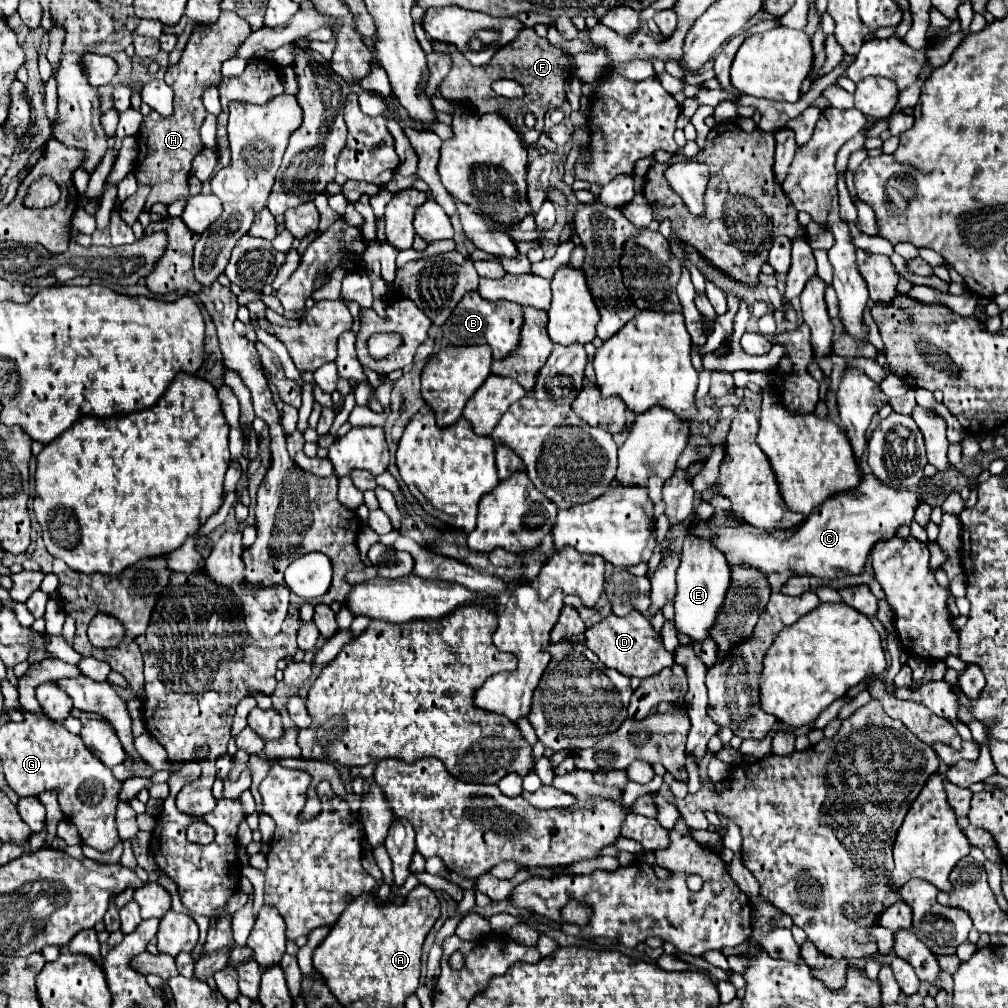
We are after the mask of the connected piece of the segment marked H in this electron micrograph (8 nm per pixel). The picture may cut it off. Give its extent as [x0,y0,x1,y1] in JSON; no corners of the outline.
[135,12,251,208]

